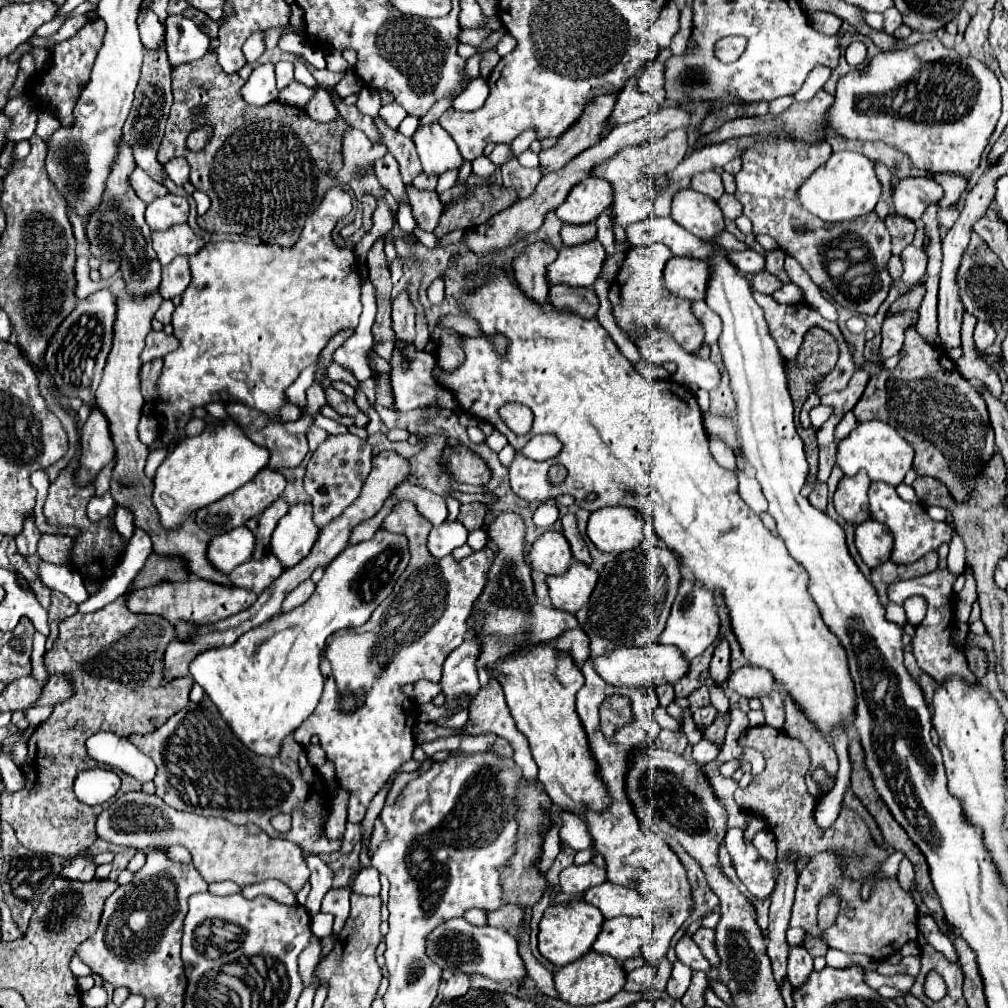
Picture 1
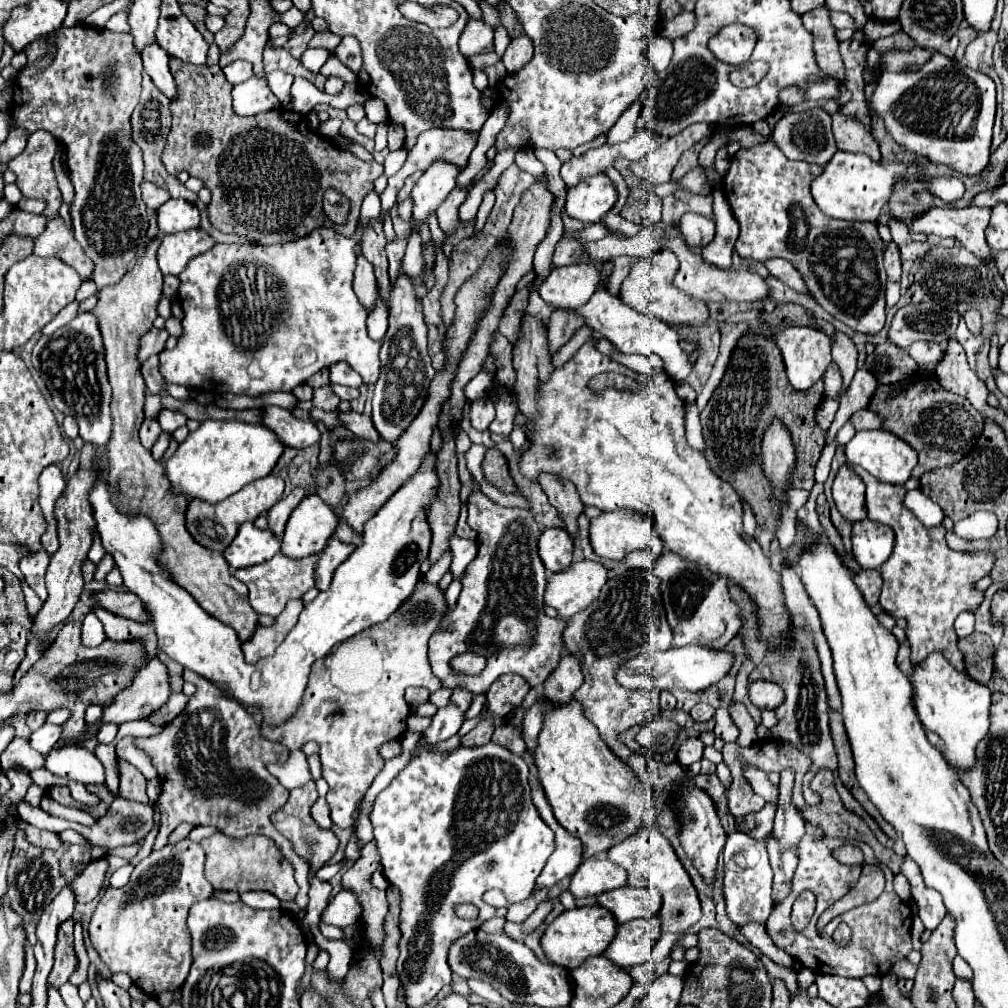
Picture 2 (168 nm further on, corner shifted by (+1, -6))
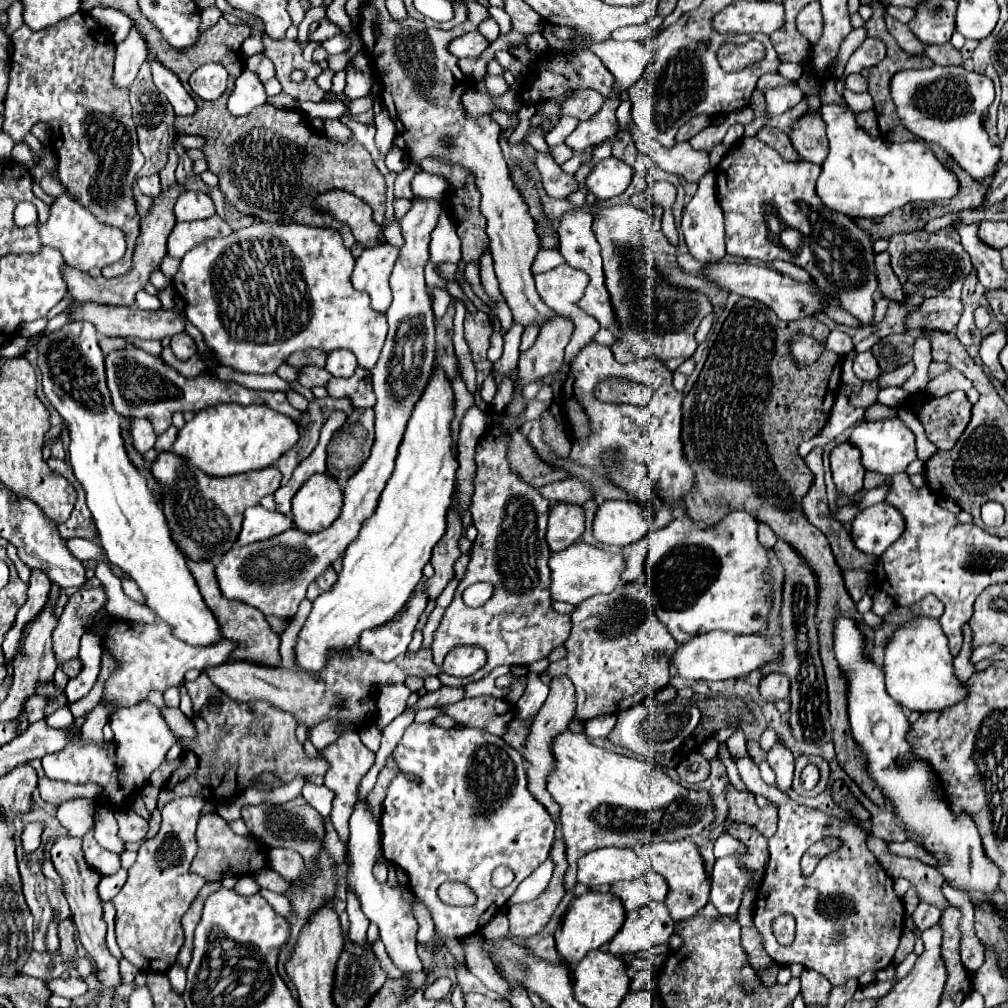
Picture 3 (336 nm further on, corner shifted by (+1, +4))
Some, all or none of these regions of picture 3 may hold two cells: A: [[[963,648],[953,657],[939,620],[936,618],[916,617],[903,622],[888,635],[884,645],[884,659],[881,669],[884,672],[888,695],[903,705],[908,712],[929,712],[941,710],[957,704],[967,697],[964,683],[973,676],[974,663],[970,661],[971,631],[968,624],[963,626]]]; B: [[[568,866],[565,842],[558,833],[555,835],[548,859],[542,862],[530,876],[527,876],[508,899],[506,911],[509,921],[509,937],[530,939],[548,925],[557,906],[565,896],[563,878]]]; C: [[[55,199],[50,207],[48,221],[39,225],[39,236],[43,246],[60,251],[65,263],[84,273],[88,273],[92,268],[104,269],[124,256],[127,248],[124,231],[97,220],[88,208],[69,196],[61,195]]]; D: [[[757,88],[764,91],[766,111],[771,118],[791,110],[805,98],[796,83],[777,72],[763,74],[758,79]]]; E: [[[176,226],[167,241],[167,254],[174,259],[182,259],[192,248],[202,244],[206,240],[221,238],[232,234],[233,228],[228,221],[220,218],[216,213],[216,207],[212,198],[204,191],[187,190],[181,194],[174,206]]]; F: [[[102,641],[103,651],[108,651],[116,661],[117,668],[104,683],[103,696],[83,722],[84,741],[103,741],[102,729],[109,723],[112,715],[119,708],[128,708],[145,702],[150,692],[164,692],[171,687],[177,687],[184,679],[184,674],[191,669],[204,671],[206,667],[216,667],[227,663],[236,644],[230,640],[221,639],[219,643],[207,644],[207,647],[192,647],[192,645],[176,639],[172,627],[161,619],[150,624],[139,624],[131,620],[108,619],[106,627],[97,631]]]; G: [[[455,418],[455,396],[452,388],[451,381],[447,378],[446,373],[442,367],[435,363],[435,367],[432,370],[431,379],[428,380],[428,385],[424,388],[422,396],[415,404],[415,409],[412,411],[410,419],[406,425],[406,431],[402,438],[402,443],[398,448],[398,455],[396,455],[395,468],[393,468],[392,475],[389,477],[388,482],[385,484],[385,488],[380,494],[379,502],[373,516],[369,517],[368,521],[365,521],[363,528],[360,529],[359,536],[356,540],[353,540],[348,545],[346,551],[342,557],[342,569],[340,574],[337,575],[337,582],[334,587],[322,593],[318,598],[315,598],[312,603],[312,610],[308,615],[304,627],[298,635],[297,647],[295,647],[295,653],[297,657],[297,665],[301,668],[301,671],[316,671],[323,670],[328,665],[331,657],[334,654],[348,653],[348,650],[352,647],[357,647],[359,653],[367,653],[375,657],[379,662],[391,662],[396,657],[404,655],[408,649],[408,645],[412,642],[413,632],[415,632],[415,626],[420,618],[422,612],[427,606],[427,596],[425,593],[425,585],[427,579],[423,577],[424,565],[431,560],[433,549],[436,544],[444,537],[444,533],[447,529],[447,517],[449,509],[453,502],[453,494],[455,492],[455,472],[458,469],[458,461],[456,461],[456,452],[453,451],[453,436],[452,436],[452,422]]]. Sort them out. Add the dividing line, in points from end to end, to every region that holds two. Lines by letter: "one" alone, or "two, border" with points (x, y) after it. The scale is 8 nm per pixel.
A: two, border (954, 657), (951, 662), (953, 674), (963, 683)
B: two, border (549, 857), (553, 864), (553, 870), (545, 887), (535, 898), (512, 903), (507, 906)
C: one
D: two, border (791, 83), (768, 87), (764, 91)
E: two, border (216, 215), (192, 221), (177, 222)
F: one
G: two, border (423, 577), (415, 586), (405, 607), (391, 619), (365, 629), (360, 634), (356, 646)

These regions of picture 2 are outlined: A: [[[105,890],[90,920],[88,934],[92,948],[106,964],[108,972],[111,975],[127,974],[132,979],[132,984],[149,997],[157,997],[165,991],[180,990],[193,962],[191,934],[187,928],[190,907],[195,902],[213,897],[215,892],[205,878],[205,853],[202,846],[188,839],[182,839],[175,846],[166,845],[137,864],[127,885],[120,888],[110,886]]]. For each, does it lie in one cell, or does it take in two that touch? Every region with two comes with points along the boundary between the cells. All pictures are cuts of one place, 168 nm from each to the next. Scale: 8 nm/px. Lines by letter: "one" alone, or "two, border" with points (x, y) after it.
A: one

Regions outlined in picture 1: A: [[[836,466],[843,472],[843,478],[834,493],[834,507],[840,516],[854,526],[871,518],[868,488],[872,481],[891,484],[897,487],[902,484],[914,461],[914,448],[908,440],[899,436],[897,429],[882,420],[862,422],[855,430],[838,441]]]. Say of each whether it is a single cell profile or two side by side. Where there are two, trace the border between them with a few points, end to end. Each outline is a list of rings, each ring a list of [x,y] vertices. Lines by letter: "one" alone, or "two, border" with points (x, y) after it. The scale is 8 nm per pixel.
A: two, border (843, 475), (854, 475), (859, 470), (862, 470), (872, 480)

